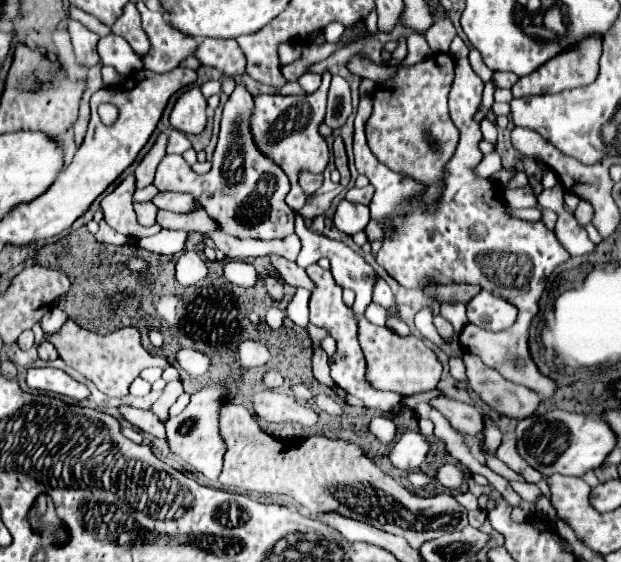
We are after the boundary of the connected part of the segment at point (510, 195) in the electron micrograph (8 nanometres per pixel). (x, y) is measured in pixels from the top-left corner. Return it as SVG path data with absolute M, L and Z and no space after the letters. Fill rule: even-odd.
M531 186L517 188L517 190L505 190L503 198L505 198L507 206L511 206L511 208L535 208L537 206Z

